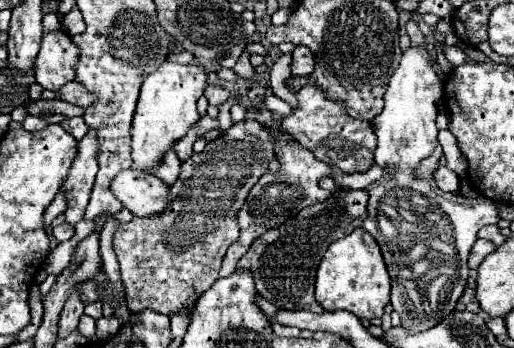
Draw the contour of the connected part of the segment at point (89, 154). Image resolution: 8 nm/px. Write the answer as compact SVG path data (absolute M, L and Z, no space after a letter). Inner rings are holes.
M89 129L89 133L79 141L77 157L71 163L69 175L61 185L61 193L67 197L67 211L63 215L65 223L71 227L75 227L85 217L85 209L99 169L97 153L99 153L97 131Z

